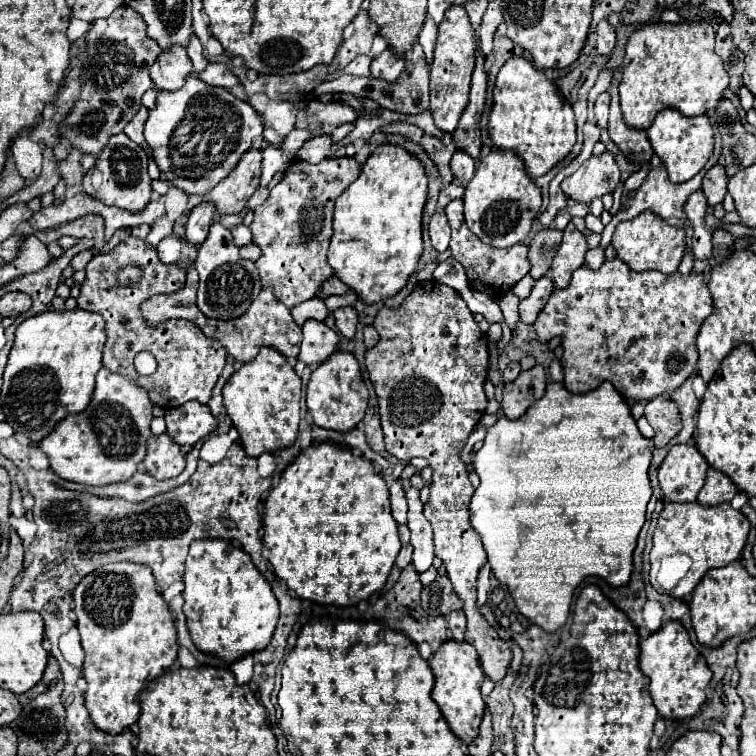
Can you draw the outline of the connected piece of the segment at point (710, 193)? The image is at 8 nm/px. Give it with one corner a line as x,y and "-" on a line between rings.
718,163
714,165
706,175
704,175
704,181
702,181
702,191
706,195
706,201
710,207
722,203
724,195
726,195
726,173
724,173
724,167

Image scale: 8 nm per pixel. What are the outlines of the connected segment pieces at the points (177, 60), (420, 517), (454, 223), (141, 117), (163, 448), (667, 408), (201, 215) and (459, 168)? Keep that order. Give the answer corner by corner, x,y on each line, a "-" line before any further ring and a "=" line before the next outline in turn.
172,47
160,53
158,61
150,69
150,77
158,91
178,91
182,83
192,75
192,61
182,47
=
408,485
406,499
408,499
408,529
412,533
410,545
414,547
412,565
416,567
418,573
422,573
432,565
432,559
434,559
432,527
430,527
430,521
422,513
422,501
420,501
418,489
=
454,199
444,209
446,211
446,217
448,217
448,223
452,227
452,241
449,244
450,251
452,251
452,256
465,268
471,287
475,290
488,292
489,294
493,293
492,298
498,300
506,292
509,292
522,277
528,275
528,271
530,271
530,261
526,257
528,255
528,247
524,243
516,243
516,245
512,245
508,249
484,245
466,227
462,205
464,205
462,199
=
140,107
140,111
134,115
134,119
124,127
124,133
126,133
134,143
138,143
150,157
153,157
153,151
148,143
146,143
144,135
142,135
144,123
146,123
146,115
148,115
148,109
146,109
146,107
=
166,433
150,435
144,467
152,477
172,479
184,471
184,465
186,457
182,455
178,443
174,443
=
654,397
652,401
648,401
644,417
656,431
656,437
652,439
654,447
666,447
682,429
680,411
668,397
=
202,203
198,205
186,223
186,239
192,245
200,245
206,235
208,235
208,227
212,225
212,217
214,217
214,203
=
456,151
452,161
450,161
450,167
452,167
452,173
454,177
458,179
464,179
464,181
470,181
476,173
476,161
470,159
470,155
466,155
464,151

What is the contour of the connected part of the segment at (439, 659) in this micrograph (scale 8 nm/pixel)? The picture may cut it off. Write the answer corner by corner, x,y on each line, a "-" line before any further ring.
446,641
442,647
430,657
430,669
436,677
432,699
438,703
446,723
454,731
456,737
460,737
464,743
472,743
478,735
478,727
484,715
484,699
480,695
480,687
486,679
486,673
482,671
482,663
478,659
476,649
470,643
464,641

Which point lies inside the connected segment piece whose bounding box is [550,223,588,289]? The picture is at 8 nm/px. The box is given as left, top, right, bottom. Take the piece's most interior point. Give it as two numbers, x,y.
570,256

